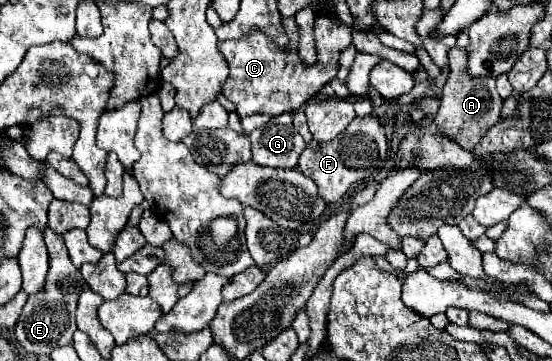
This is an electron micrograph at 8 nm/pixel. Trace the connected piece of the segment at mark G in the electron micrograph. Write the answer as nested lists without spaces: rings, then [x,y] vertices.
[[[289,112],[271,118],[263,128],[253,130],[249,140],[253,144],[253,162],[269,168],[295,168],[297,158],[305,148],[305,140],[295,130]]]

